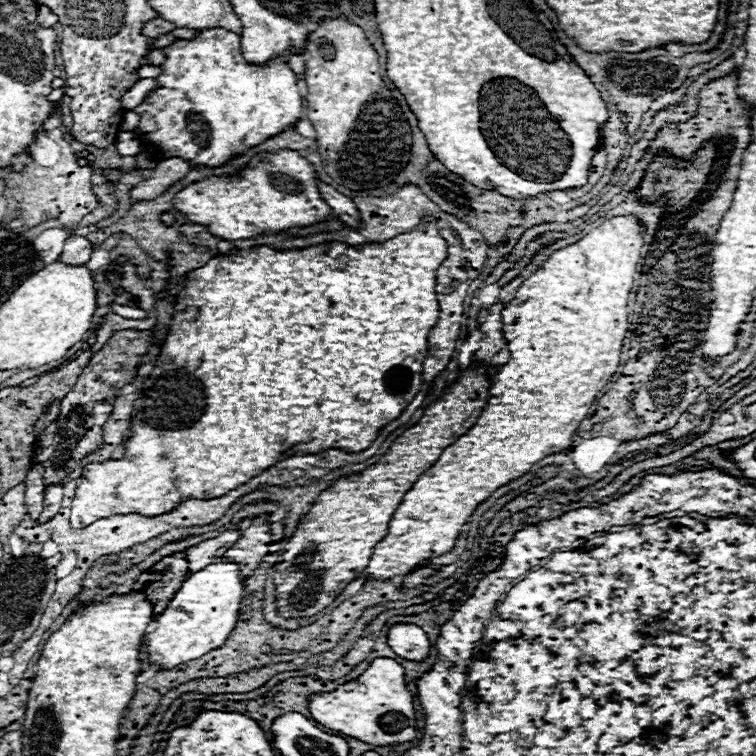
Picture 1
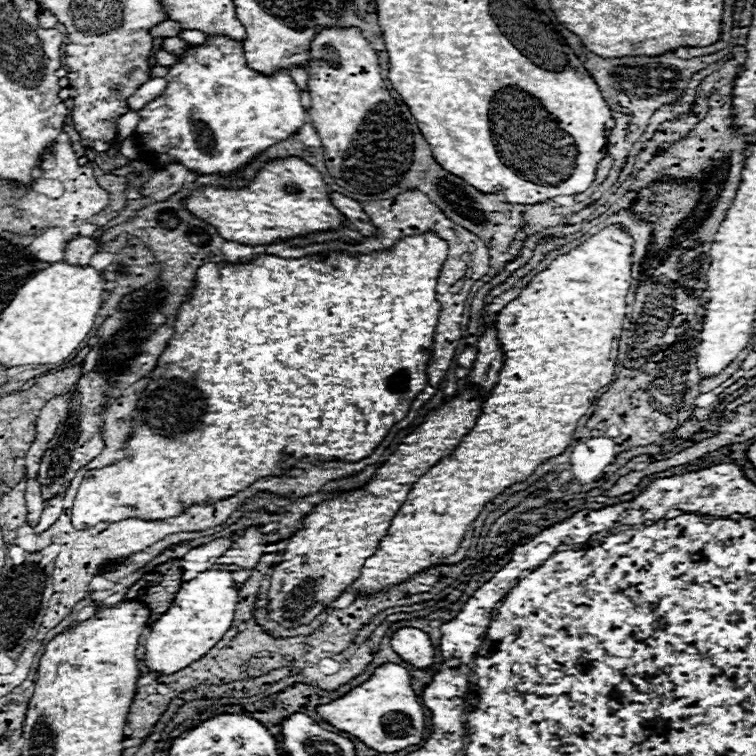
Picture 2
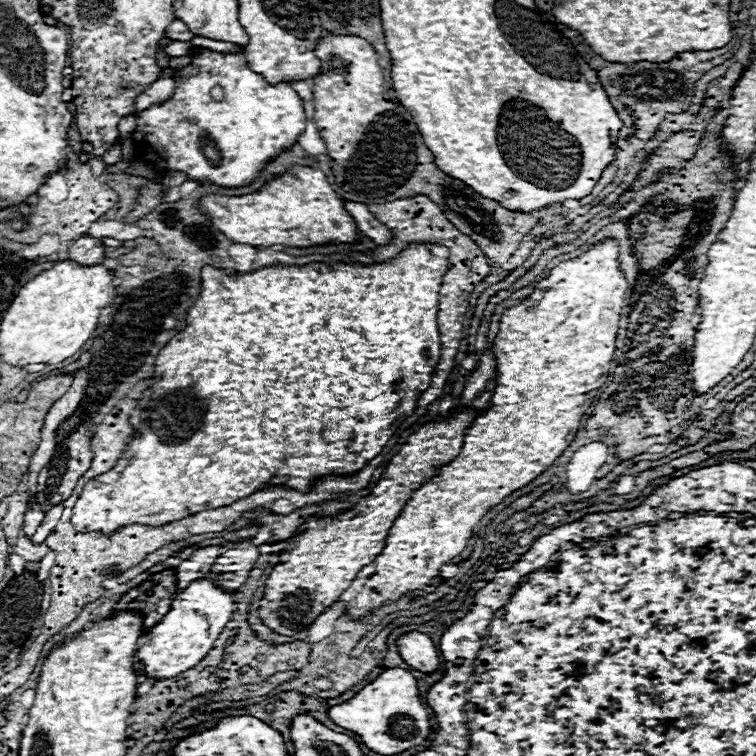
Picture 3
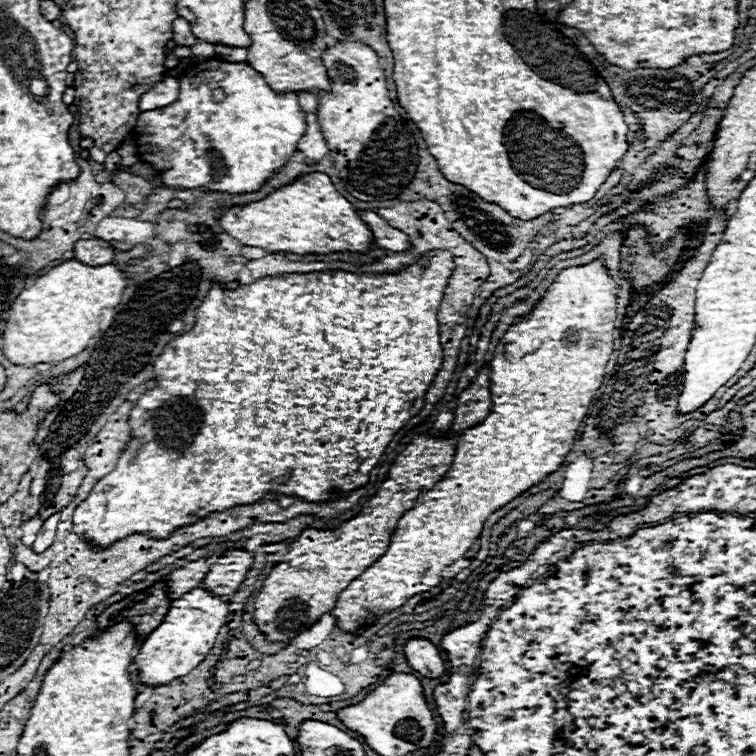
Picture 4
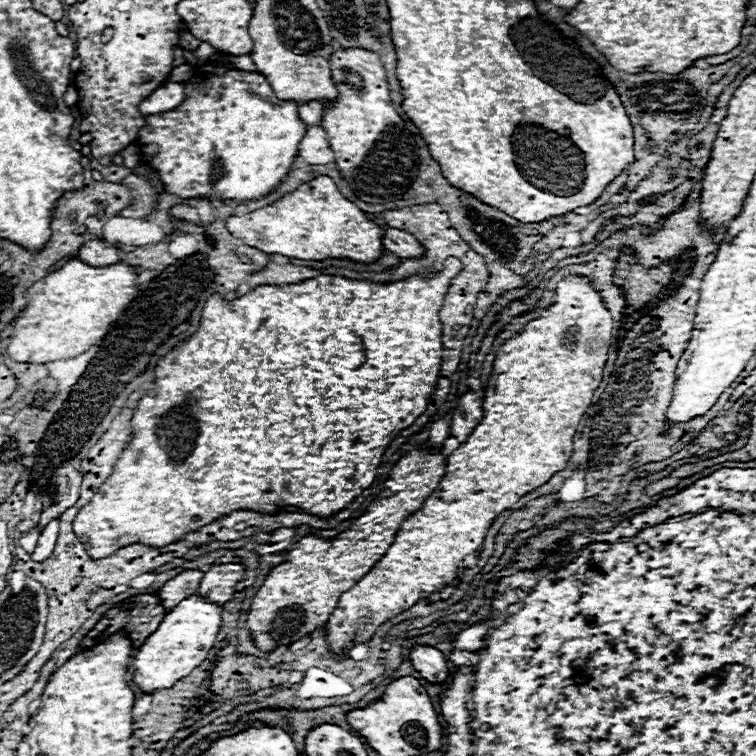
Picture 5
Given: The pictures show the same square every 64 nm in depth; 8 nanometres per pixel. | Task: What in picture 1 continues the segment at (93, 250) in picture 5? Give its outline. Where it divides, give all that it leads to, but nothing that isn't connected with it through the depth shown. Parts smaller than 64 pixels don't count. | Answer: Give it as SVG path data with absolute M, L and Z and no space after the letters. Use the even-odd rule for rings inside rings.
M70 236L64 244L64 250L60 254L60 262L64 264L74 264L74 266L82 266L90 260L94 246L84 238L84 236Z

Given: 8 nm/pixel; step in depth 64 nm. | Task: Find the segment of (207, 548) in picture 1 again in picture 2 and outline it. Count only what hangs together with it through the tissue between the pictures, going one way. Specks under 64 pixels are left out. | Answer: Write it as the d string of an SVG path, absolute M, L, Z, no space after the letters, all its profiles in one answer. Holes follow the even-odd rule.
M224 536L224 538L216 538L208 544L202 544L198 548L192 548L184 558L182 558L182 582L196 578L200 572L212 568L216 564L216 558L224 556L224 552L230 548L232 544L232 536Z

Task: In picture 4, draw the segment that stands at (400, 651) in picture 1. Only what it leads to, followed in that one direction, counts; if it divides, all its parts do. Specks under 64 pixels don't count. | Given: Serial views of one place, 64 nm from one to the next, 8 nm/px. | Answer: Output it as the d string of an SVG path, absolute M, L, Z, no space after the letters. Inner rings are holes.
M426 638L406 640L404 656L408 664L426 678L440 678L446 672L446 662L442 658L442 652Z

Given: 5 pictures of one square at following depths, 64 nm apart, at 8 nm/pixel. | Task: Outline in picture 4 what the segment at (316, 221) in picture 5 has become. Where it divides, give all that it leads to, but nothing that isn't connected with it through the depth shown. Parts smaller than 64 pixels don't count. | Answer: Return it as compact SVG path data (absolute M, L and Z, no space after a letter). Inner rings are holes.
M322 172L298 176L292 184L270 192L262 200L234 204L222 210L218 224L238 242L264 248L268 252L328 254L350 250L364 254L374 242L372 232L358 218L354 206L338 194L330 178Z

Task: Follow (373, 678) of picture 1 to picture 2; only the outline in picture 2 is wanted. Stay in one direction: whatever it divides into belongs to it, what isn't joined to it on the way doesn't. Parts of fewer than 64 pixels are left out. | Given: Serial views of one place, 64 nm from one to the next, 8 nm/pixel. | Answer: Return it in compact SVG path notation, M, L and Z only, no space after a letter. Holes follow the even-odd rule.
M392 662L378 666L366 682L352 688L344 696L316 706L316 712L330 726L356 736L360 742L378 752L398 752L406 746L418 744L426 726L422 706L410 686L408 670Z

